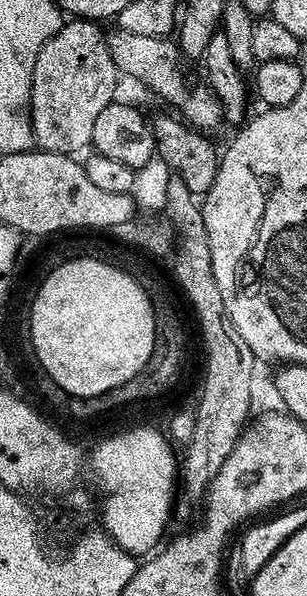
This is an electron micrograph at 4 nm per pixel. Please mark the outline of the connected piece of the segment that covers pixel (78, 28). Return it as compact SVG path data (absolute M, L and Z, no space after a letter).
M69 18L39 50L29 95L28 113L36 147L64 156L84 153L92 145L99 113L114 103L119 73L109 53L102 25L91 20Z

